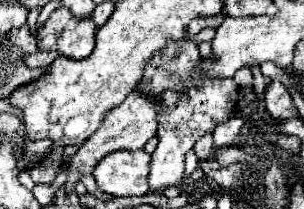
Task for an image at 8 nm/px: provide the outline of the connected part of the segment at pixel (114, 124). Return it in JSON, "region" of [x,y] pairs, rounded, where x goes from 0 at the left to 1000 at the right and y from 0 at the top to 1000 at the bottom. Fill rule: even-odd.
{"region":[[[444,431],[438,450],[424,450],[405,498],[365,517],[345,545],[345,565],[339,565],[332,603],[319,612],[319,632],[306,641],[306,660],[286,660],[266,689],[260,727],[234,756],[234,785],[220,794],[227,861],[220,861],[214,900],[240,909],[247,871],[266,852],[266,833],[299,833],[306,804],[313,804],[313,785],[339,746],[352,746],[365,727],[385,727],[385,718],[464,718],[484,689],[484,670],[497,670],[516,641],[516,574],[510,574],[516,536],[523,536],[516,498],[497,469],[484,469],[470,440],[457,440],[457,431]]]}

